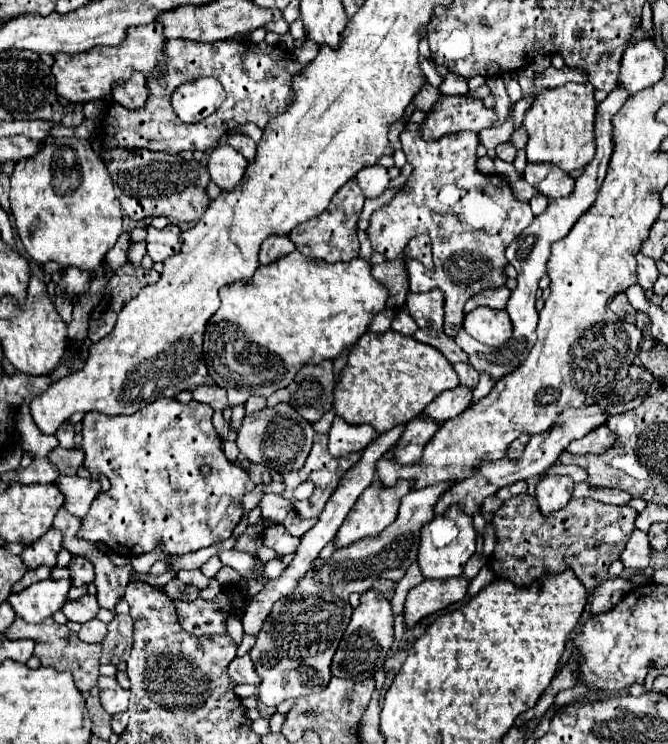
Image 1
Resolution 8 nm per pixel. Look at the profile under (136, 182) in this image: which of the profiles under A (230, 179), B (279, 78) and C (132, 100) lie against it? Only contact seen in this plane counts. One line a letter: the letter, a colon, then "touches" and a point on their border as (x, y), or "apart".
A: touches (208, 173)
B: touches (141, 149)
C: apart

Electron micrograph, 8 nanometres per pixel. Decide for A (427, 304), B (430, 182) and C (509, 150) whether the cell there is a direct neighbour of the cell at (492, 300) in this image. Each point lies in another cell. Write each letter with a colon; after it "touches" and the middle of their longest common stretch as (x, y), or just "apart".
A: apart
B: touches (476, 294)
C: apart

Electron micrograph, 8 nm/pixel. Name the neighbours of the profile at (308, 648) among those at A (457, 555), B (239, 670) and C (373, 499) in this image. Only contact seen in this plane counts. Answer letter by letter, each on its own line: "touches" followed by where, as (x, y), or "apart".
A: touches (419, 541)
B: touches (255, 669)
C: touches (383, 529)

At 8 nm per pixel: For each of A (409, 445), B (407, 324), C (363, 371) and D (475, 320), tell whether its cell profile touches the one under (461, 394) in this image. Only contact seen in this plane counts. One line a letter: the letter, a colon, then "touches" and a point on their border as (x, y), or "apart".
A: touches (430, 418)
B: apart
C: touches (437, 396)
D: apart

